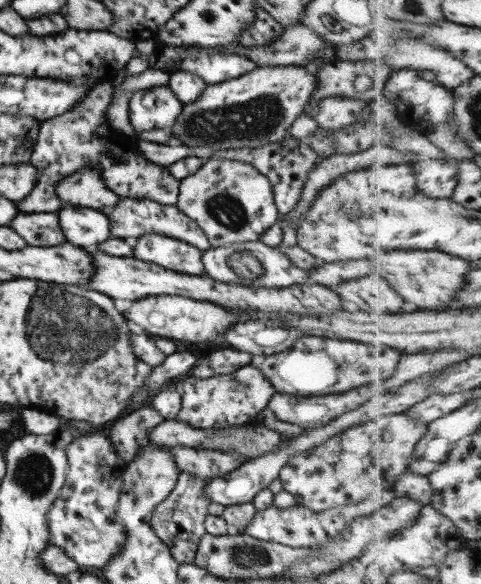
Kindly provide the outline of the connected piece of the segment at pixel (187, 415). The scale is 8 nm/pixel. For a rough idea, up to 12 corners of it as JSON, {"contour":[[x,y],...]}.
{"contour":[[246,365],[187,375],[176,421],[221,429],[253,421],[276,389]]}

